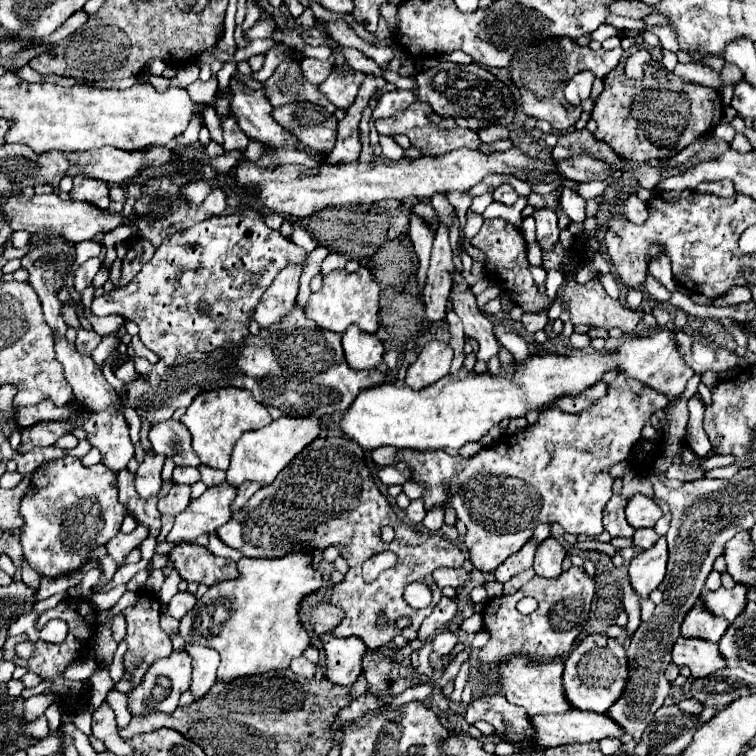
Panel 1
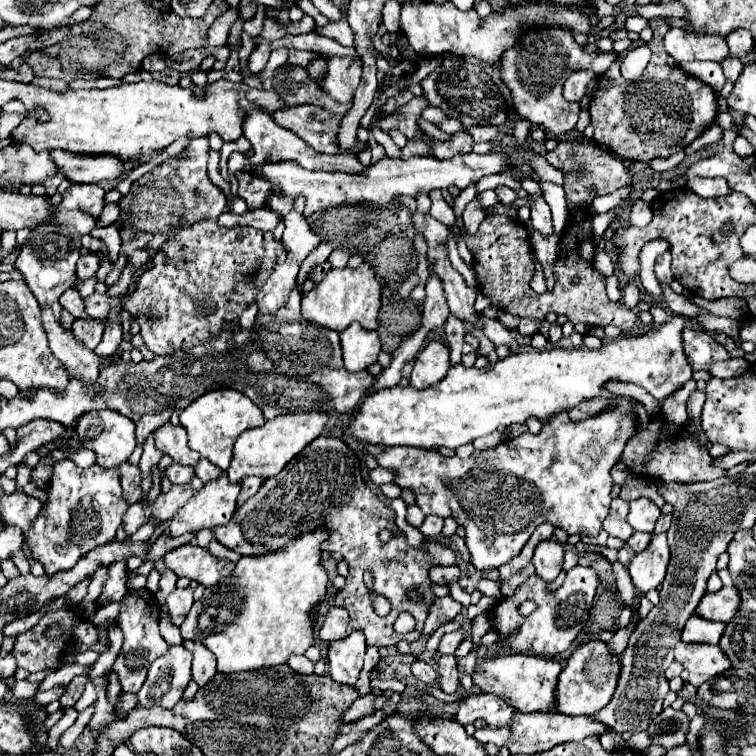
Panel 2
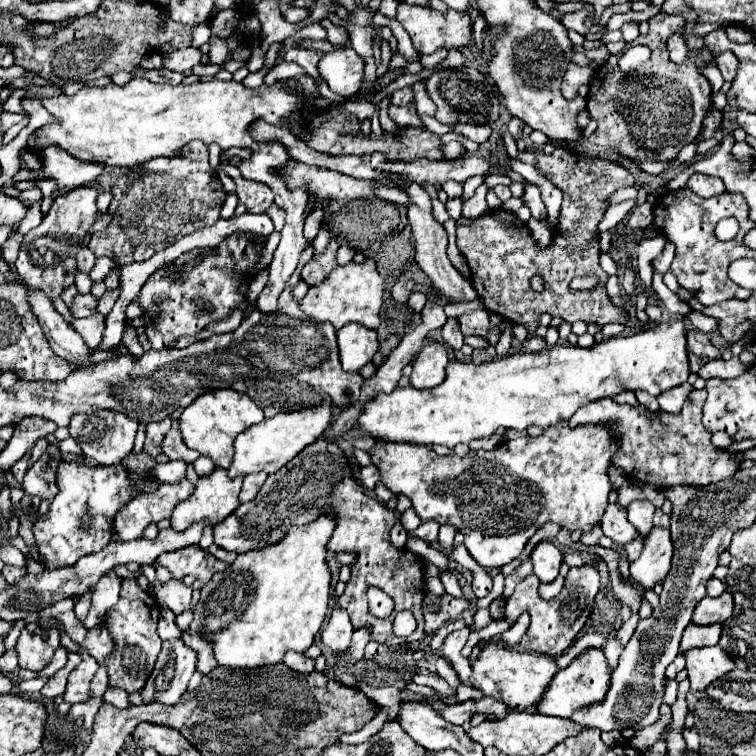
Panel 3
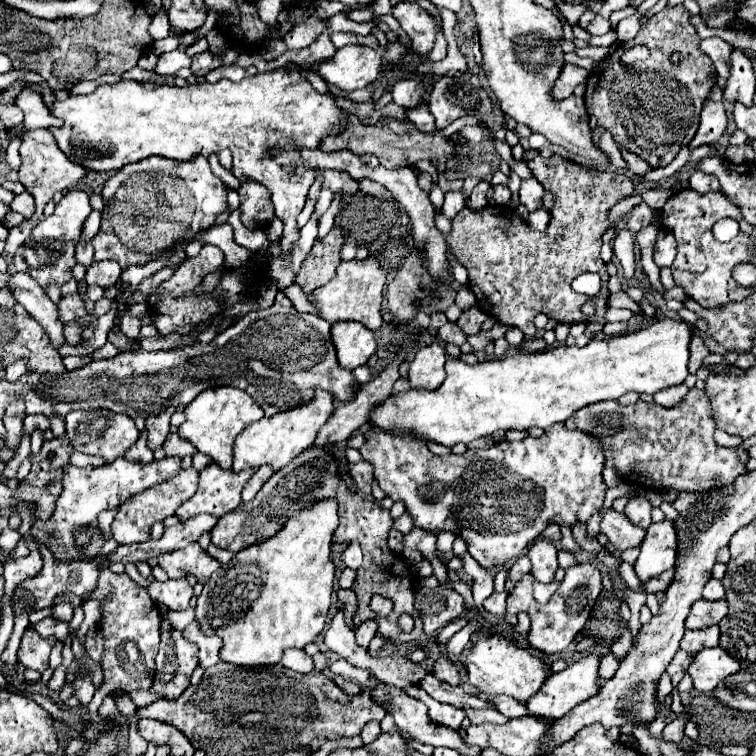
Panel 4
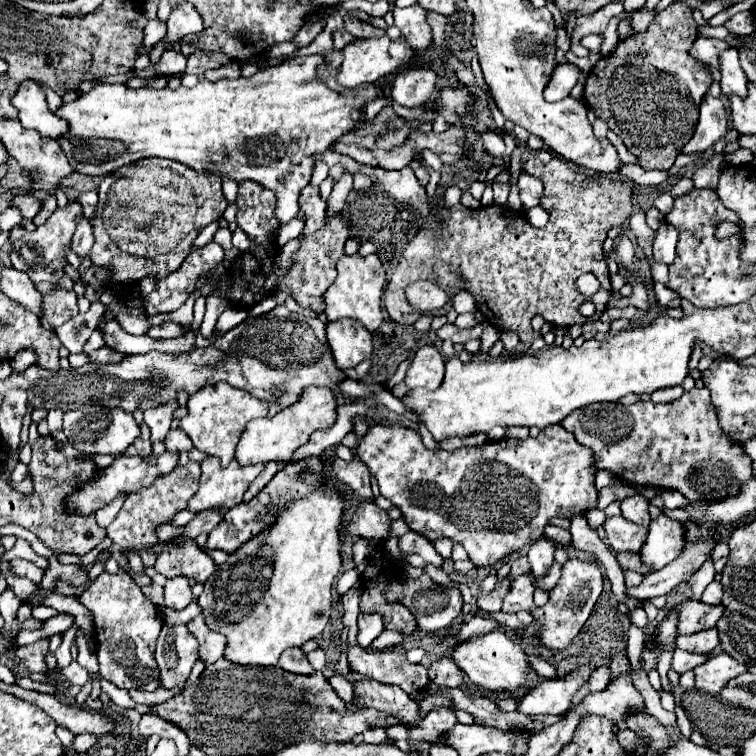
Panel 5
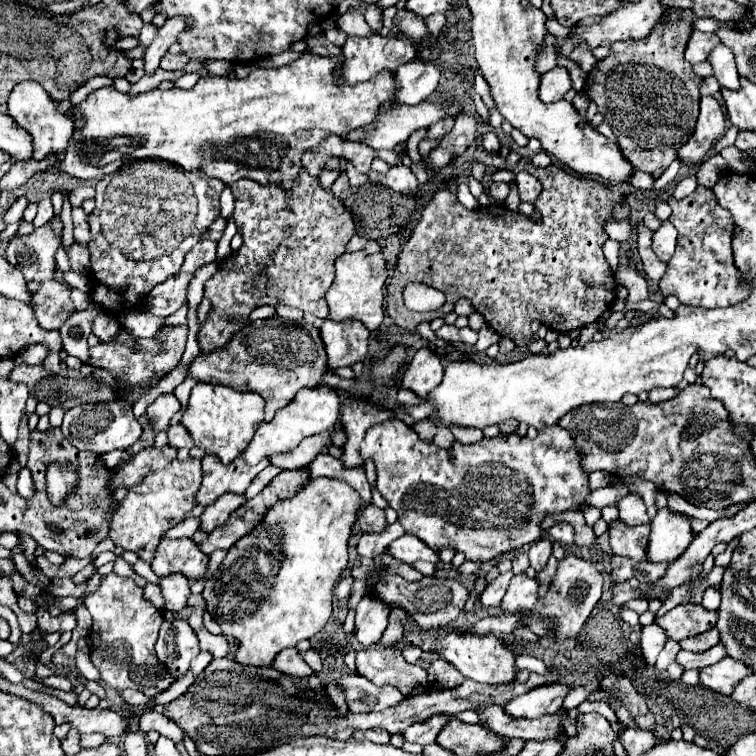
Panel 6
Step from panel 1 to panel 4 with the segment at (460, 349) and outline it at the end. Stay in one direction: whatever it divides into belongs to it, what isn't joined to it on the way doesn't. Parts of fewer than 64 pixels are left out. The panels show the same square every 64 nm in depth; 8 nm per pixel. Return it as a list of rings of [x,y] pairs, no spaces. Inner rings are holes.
[[[446,322],[440,330],[438,330],[438,336],[444,340],[444,342],[452,342],[456,346],[462,346],[467,340],[467,336],[462,334],[462,330],[458,328],[456,322]]]

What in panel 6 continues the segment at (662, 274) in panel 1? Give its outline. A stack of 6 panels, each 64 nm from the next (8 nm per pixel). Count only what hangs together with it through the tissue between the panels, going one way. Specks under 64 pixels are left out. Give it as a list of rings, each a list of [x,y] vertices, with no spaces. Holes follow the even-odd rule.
[[[666,220],[662,222],[662,226],[654,232],[654,240],[652,240],[652,250],[656,252],[656,256],[662,262],[668,262],[674,256],[674,248],[676,248],[676,228]]]

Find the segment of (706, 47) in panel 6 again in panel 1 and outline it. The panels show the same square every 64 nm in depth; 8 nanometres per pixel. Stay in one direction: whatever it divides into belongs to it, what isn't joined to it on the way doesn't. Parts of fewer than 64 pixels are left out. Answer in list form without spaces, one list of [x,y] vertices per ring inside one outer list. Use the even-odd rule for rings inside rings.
[[[724,64],[724,70],[722,70],[720,78],[722,78],[722,88],[726,88],[726,86],[736,86],[744,78],[744,74],[742,74],[742,70],[738,66]]]

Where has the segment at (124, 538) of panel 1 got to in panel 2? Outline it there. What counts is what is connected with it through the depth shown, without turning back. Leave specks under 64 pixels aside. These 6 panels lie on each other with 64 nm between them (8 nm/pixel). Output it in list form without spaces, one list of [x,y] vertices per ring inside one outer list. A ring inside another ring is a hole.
[[[148,522],[145,525],[141,526],[138,531],[130,536],[128,539],[130,541],[136,542],[136,541],[141,541],[145,542],[148,541],[149,538],[152,536],[154,533],[155,527],[152,522]]]

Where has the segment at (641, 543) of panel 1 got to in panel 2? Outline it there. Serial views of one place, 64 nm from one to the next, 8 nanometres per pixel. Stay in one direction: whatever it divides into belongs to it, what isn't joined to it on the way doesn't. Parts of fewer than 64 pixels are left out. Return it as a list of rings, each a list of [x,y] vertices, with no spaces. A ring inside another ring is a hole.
[[[634,532],[632,538],[628,540],[628,546],[630,546],[634,552],[642,552],[644,548],[648,548],[650,538],[652,538],[652,532]]]

